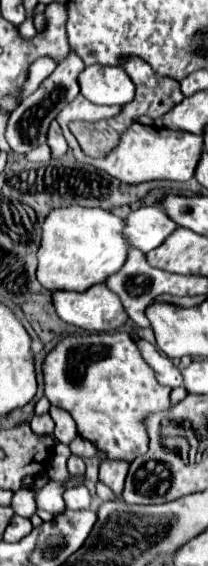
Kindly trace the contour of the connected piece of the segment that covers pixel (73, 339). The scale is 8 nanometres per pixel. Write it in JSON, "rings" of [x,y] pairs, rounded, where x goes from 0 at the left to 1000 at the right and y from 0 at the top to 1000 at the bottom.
{"rings":[[[577,585],[577,588],[327,592],[327,595],[308,595],[308,599],[298,599],[298,602],[288,602],[288,606],[221,627],[221,634],[212,634],[212,641],[202,641],[202,666],[212,666],[212,698],[231,701],[231,708],[240,708],[250,716],[269,716],[269,719],[327,726],[327,730],[346,733],[346,740],[365,744],[365,751],[375,751],[375,769],[385,769],[394,776],[452,783],[471,793],[510,797],[510,800],[519,800],[519,811],[606,811],[606,814],[635,814],[635,811],[654,811],[663,804],[702,800],[702,797],[712,797],[712,761],[702,761],[702,751],[692,751],[702,737],[731,733],[731,730],[769,730],[769,726],[788,726],[788,723],[817,719],[817,705],[808,705],[808,698],[817,698],[817,684],[779,684],[779,680],[760,680],[760,673],[740,670],[731,652],[702,645],[702,638],[683,634],[663,613],[644,610],[644,602],[615,595],[606,585]]]}

